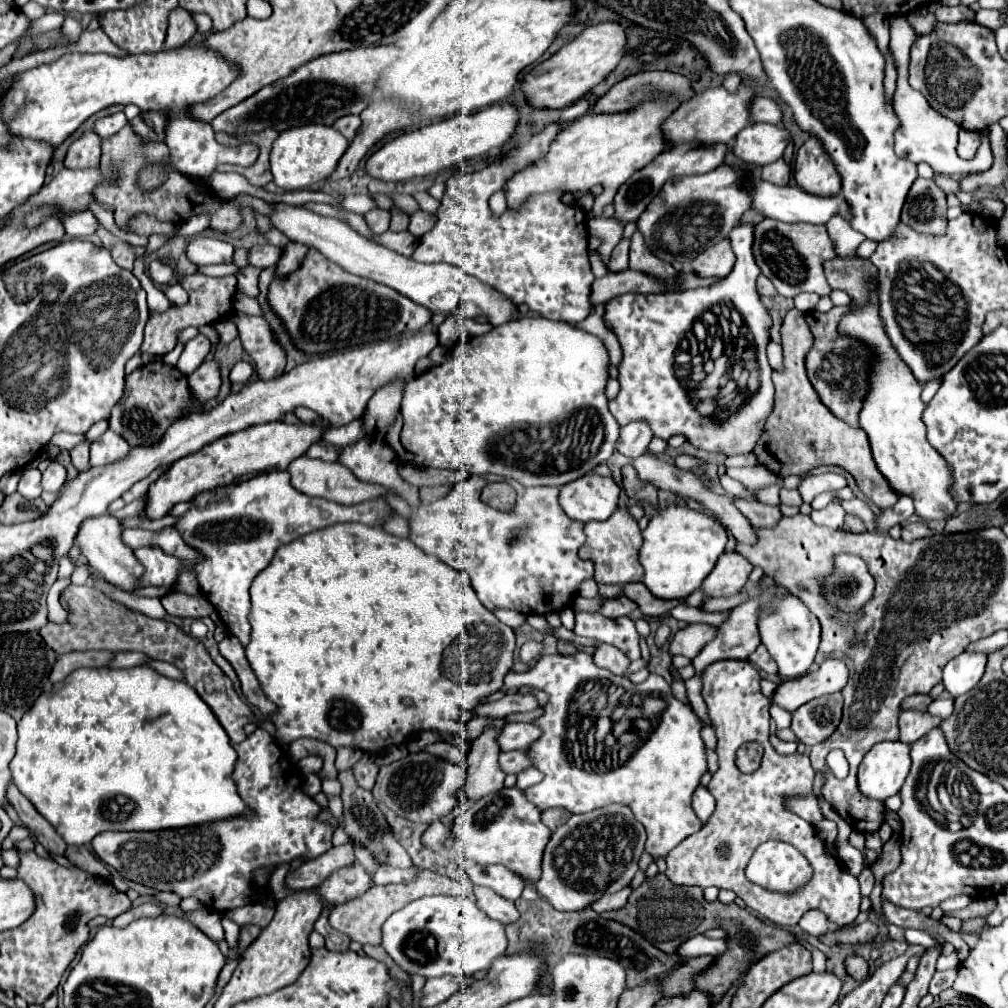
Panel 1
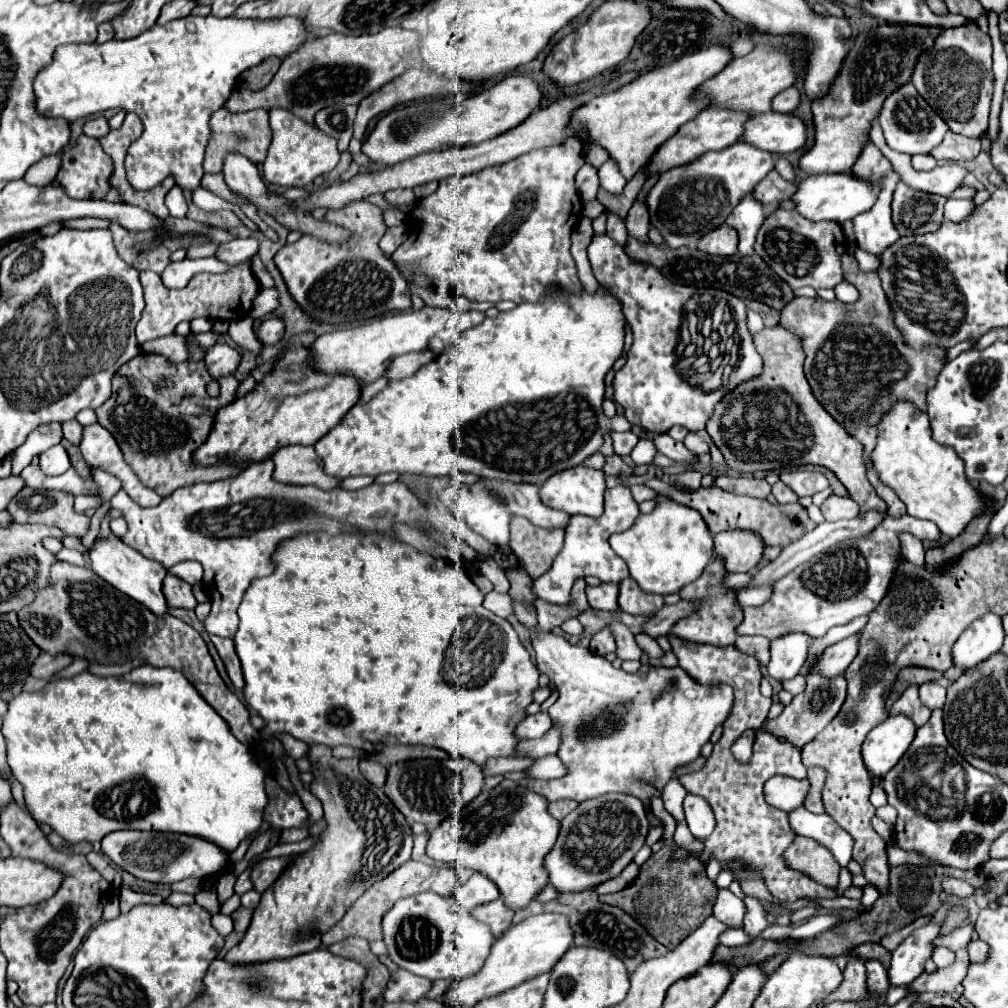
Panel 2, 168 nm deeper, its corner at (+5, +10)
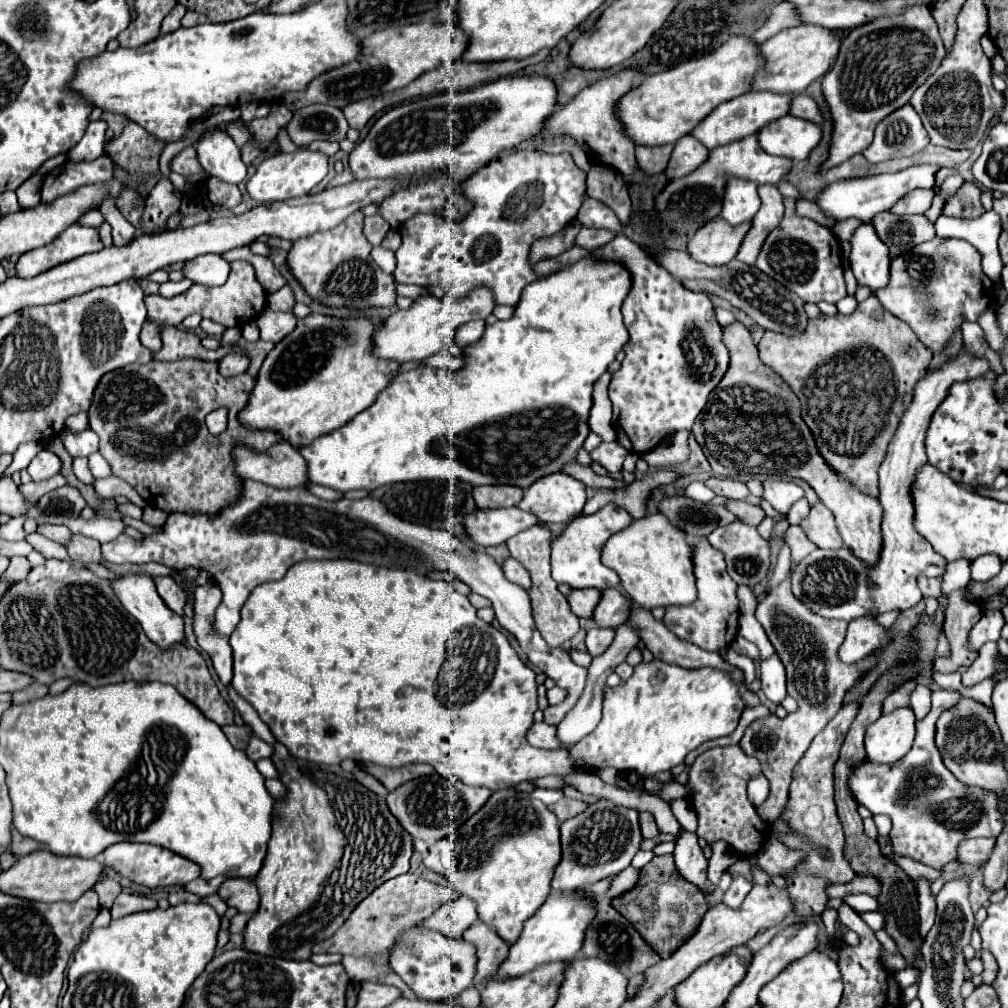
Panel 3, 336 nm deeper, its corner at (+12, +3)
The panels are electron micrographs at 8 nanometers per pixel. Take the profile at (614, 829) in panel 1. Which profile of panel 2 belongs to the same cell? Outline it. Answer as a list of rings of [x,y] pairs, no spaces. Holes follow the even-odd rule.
[[[608,794],[606,798],[592,798],[578,804],[562,822],[554,850],[544,858],[548,882],[560,892],[584,892],[618,876],[644,846],[648,834],[648,820],[644,804],[636,796]]]

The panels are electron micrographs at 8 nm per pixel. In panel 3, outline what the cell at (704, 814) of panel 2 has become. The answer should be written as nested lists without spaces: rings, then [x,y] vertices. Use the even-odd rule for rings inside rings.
[[[683,831],[683,835],[679,837],[675,851],[675,865],[679,869],[679,873],[693,885],[697,885],[701,891],[707,891],[709,887],[709,879],[707,879],[707,859],[697,843],[697,835]]]

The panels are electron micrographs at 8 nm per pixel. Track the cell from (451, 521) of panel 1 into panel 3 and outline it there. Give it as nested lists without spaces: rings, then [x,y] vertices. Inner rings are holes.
[[[517,507],[495,509],[495,511],[477,511],[465,517],[465,527],[471,539],[477,545],[501,545],[509,537],[537,525],[537,517],[525,513]]]

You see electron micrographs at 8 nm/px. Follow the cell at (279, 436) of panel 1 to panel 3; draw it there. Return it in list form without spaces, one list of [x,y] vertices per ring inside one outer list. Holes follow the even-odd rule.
[[[311,313],[305,319],[299,319],[295,331],[283,337],[265,357],[257,385],[247,407],[239,413],[239,421],[249,429],[271,429],[281,433],[293,447],[309,445],[313,439],[349,423],[357,413],[373,405],[377,395],[393,381],[393,377],[397,377],[401,367],[401,363],[385,361],[373,353],[373,333],[377,333],[381,323],[379,317],[343,319],[321,313]]]

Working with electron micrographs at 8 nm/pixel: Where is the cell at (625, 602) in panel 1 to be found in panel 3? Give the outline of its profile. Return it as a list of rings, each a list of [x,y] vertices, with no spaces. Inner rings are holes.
[[[573,589],[567,597],[571,611],[577,617],[591,617],[593,607],[599,603],[599,599],[601,599],[601,591],[597,589]]]

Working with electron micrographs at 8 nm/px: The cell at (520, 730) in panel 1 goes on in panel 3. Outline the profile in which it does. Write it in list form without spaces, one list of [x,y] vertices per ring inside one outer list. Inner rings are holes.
[[[535,723],[529,729],[527,739],[533,747],[541,747],[541,749],[559,749],[561,747],[561,743],[557,739],[557,727],[551,727],[547,723]]]

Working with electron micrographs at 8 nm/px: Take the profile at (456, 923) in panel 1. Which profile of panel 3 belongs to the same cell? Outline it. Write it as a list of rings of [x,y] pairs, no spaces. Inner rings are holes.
[[[421,925],[407,929],[403,937],[393,945],[391,969],[413,989],[419,999],[427,1001],[451,1001],[461,991],[471,987],[475,977],[475,947],[463,939],[453,941],[439,931],[427,931]]]

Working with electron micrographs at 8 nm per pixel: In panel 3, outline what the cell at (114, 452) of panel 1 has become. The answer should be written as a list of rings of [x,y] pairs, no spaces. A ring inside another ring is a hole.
[[[63,429],[59,433],[59,439],[63,441],[63,445],[71,457],[89,457],[91,453],[95,453],[99,449],[99,437],[91,429],[85,429],[79,433]]]

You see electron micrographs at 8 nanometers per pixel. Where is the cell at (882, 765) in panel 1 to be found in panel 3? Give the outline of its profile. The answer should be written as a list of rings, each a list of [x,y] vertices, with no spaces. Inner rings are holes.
[[[895,709],[889,715],[881,715],[865,733],[867,759],[873,763],[895,763],[911,749],[915,739],[915,715],[913,709]]]

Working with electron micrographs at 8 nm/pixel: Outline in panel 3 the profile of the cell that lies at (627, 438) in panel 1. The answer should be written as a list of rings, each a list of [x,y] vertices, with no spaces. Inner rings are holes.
[[[611,441],[611,443],[601,443],[599,447],[595,447],[589,453],[589,457],[593,463],[603,465],[607,469],[607,473],[617,473],[623,467],[627,451],[617,441]]]

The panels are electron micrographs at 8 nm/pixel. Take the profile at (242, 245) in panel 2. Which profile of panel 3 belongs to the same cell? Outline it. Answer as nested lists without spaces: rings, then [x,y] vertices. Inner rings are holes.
[[[221,255],[195,257],[193,261],[183,263],[183,277],[197,285],[223,285],[229,275],[229,263]]]

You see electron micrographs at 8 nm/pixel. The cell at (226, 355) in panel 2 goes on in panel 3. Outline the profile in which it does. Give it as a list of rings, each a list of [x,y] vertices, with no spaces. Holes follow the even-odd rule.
[[[227,355],[219,361],[219,371],[223,377],[233,377],[245,373],[249,367],[249,357],[247,355]]]

